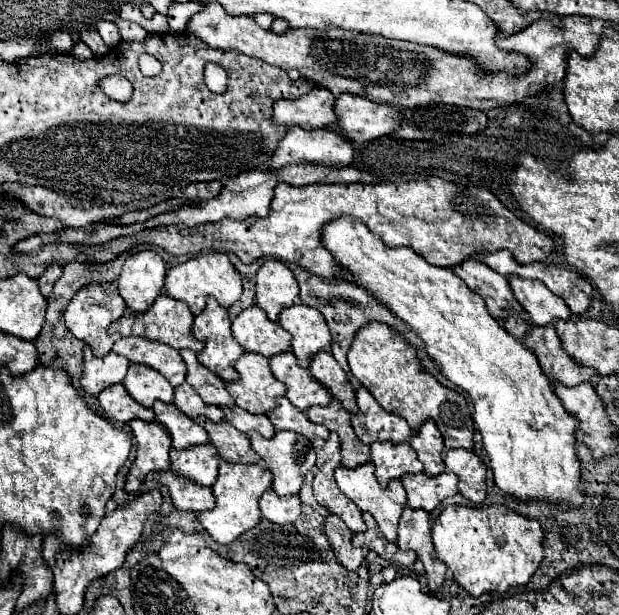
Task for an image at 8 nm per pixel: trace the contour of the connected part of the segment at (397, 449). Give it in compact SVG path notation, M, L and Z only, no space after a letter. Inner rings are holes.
M373 442L371 444L371 462L375 464L375 476L381 486L387 486L389 480L401 478L403 474L423 472L415 450L409 442Z

